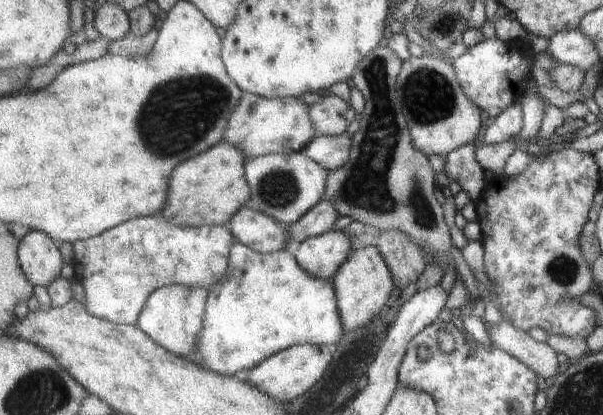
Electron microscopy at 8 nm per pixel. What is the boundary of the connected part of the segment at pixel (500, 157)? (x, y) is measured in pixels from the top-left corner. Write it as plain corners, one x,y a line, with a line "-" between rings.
510,137
500,144
484,145
477,148
477,160
486,173
498,176
505,175
508,158
517,150
519,141
517,137

